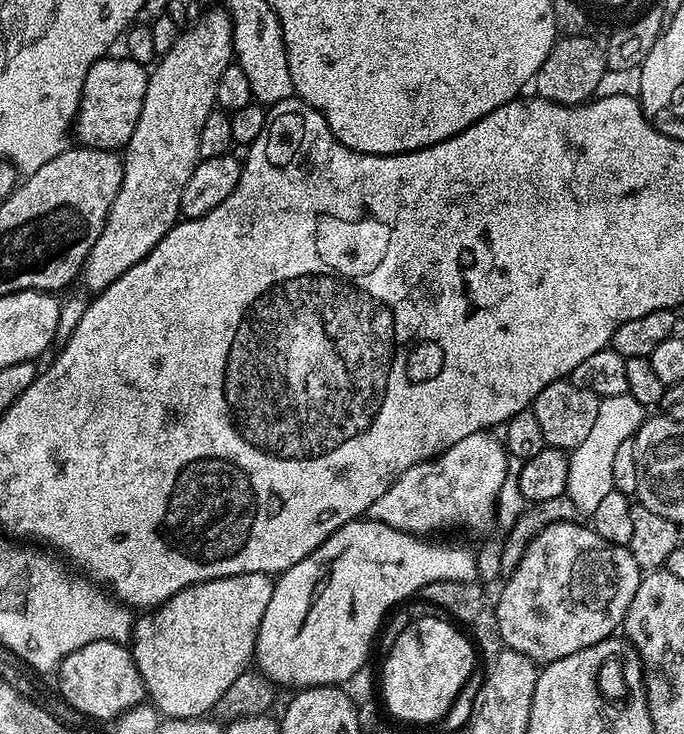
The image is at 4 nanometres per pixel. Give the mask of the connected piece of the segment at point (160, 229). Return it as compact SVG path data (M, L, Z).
M205 11L195 24L185 27L174 46L170 46L168 53L159 57L158 63L151 69L146 98L138 114L138 126L133 130L122 152L122 186L110 206L106 226L102 234L98 234L98 242L94 242L90 254L84 260L82 281L84 280L85 286L89 288L84 287L89 293L103 292L115 280L122 278L122 274L126 274L130 266L146 259L150 250L154 250L154 246L158 246L158 242L162 242L162 238L178 222L181 215L180 195L186 182L190 182L190 174L200 160L198 134L202 134L206 118L210 118L210 114L217 107L218 78L222 75L222 70L226 70L226 66L234 60L232 17L227 11L219 11Z

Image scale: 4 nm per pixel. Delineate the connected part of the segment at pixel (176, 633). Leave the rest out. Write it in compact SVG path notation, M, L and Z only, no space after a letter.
M255 572L254 574L238 574L237 576L227 576L223 580L208 580L205 584L192 584L188 588L183 588L180 592L165 600L155 610L145 611L135 617L132 625L130 637L130 651L138 674L144 683L144 691L147 699L154 702L154 707L161 717L164 718L200 718L205 715L206 710L218 702L222 694L230 688L230 683L234 682L236 676L242 675L246 671L246 666L251 665L256 651L255 637L258 634L258 626L262 626L260 613L266 610L266 602L270 591L270 576L266 572Z

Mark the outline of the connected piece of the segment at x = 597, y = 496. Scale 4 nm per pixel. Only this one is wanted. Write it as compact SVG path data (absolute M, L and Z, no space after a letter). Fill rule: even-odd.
M628 394L605 396L598 406L598 415L594 418L594 427L588 431L585 440L568 456L568 488L567 499L572 499L572 504L578 511L590 514L598 510L599 503L605 494L614 491L612 479L614 478L614 457L618 446L622 442L632 440L636 432L644 425L646 419L646 406L638 402L638 398Z

